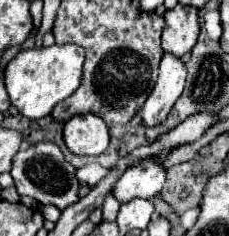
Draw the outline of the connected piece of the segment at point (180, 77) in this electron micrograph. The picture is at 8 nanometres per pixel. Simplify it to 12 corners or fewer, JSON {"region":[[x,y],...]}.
{"region":[[165,53],[159,79],[139,113],[145,125],[165,121],[183,93],[187,67]]}

